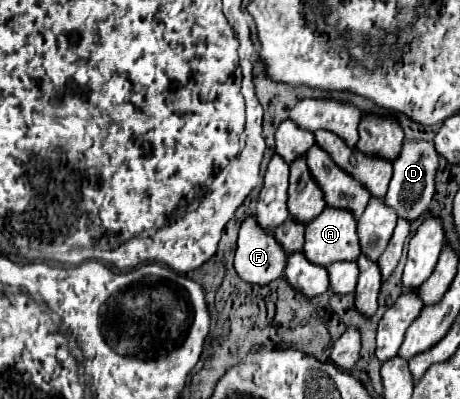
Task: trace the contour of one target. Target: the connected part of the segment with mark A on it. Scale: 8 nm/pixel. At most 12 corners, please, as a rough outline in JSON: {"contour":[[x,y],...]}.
{"contour":[[325,208],[305,228],[303,254],[321,266],[357,260],[355,216]]}

